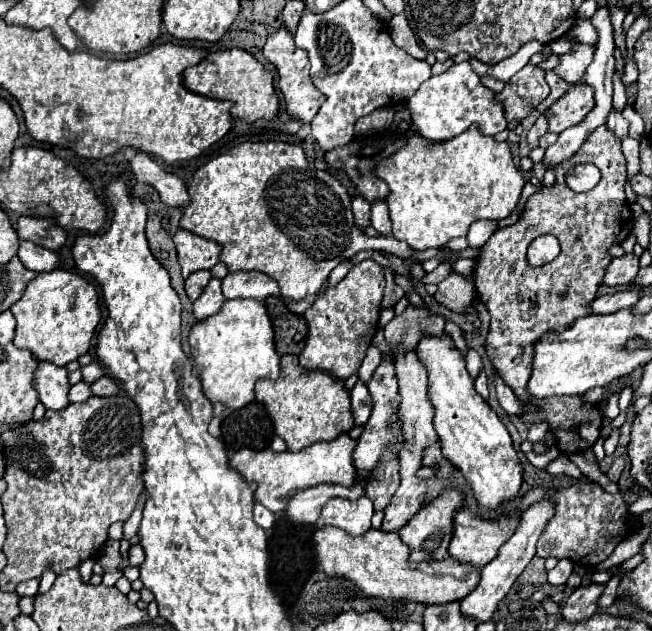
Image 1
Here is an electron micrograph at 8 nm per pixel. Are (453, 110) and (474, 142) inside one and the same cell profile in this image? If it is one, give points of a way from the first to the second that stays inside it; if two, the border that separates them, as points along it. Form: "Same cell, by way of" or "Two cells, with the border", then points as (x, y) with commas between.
Two cells, with the border (417, 133), (432, 142), (445, 142), (454, 139), (457, 135), (467, 131), (471, 125), (476, 124), (483, 135), (493, 136)

